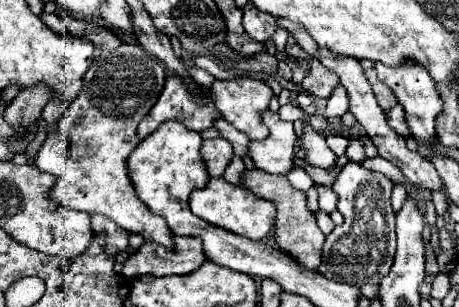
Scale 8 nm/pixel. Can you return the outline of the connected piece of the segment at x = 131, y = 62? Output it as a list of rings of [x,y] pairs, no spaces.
[[[122,44],[112,52],[96,52],[82,82],[80,94],[56,122],[54,132],[46,136],[34,160],[36,168],[56,178],[50,198],[72,210],[104,214],[120,228],[172,248],[172,232],[166,220],[154,216],[146,204],[138,200],[126,176],[126,160],[138,146],[136,126],[156,104],[164,88],[164,64],[146,56],[136,44]]]

